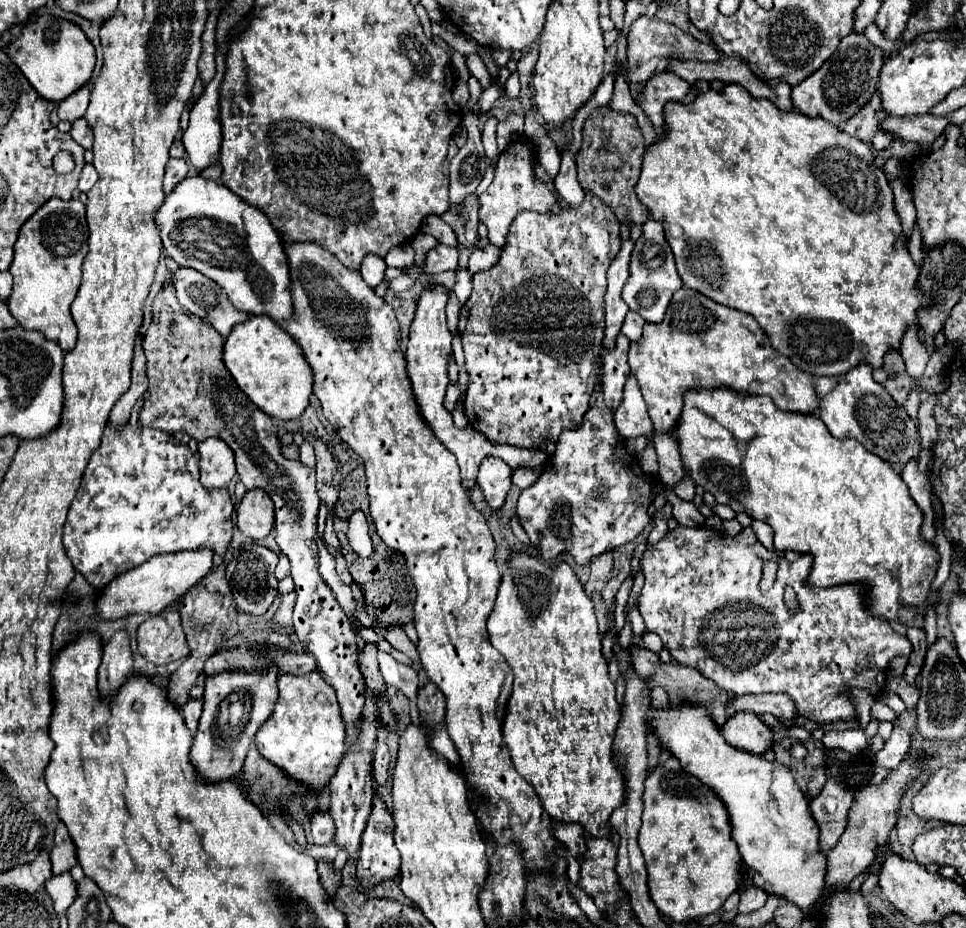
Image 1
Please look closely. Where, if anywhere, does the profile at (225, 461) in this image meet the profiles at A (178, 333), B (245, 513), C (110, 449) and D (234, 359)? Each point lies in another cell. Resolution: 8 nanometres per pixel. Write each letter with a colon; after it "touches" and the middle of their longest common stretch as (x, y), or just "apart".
A: touches (227, 445)
B: apart
C: touches (199, 478)
D: apart

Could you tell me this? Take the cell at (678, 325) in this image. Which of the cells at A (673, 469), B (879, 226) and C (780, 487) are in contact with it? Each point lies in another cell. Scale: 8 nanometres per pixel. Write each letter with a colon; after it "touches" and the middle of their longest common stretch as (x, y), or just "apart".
A: touches (664, 432)
B: touches (757, 323)
C: touches (739, 393)

